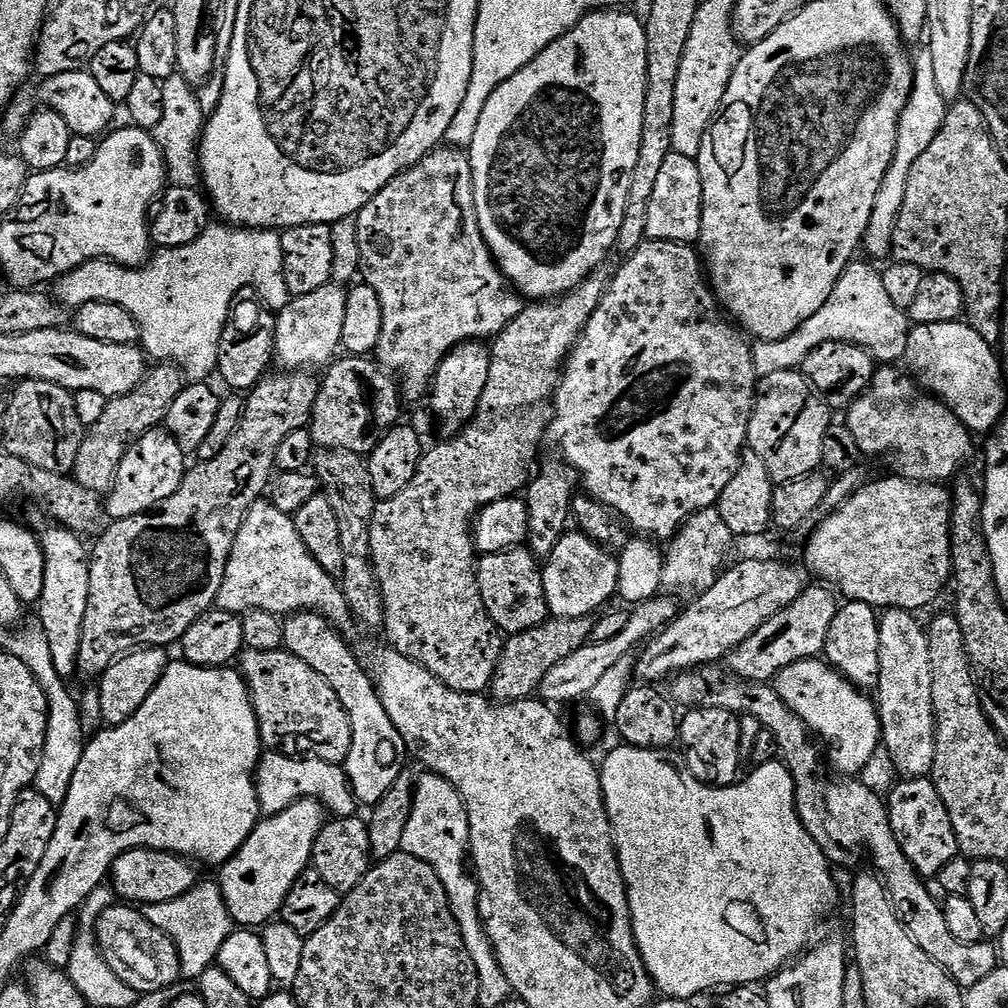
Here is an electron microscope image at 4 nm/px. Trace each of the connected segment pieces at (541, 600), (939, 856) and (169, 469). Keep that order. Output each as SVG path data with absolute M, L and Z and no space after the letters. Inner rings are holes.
M527 547L508 548L505 552L495 552L489 556L481 555L476 565L476 581L482 602L501 633L525 632L549 619L542 564Z
M904 778L899 782L901 784L894 785L892 793L886 796L894 838L898 838L898 846L902 846L902 852L917 875L921 878L939 877L940 871L955 856L961 855L950 822L950 810L946 810L946 802L942 802L942 794L938 794L936 783L930 778Z
M153 430L138 437L118 466L116 484L106 496L106 516L109 521L134 518L156 508L158 502L170 498L184 481L186 454L166 430Z

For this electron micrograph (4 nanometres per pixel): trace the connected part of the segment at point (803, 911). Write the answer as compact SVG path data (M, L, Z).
M619 747L605 758L604 764L602 763L600 781L604 791L608 821L612 823L612 837L616 843L622 878L628 891L634 938L644 959L646 970L652 976L655 991L664 998L692 1000L702 995L707 988L716 988L719 984L756 986L771 980L781 968L787 968L809 947L808 935L811 934L812 927L823 916L830 915L840 900L836 880L832 877L833 865L829 863L826 854L822 854L818 842L810 838L806 826L802 826L798 818L794 778L787 764L780 758L765 764L757 764L751 769L752 776L745 775L743 779L728 788L713 788L710 784L703 784L700 780L696 780L694 774L686 770L681 757L671 756L673 754L671 751Z

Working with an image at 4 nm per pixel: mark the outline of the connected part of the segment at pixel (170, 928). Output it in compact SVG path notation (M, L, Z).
M198 882L186 894L182 894L182 898L146 904L142 911L146 919L173 940L181 960L180 975L184 978L199 978L206 969L213 967L222 950L222 942L226 942L226 938L234 930L232 915L226 906L219 883L216 882Z

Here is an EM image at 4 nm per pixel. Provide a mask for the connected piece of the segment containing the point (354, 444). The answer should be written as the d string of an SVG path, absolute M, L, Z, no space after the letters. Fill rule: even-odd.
M342 356L327 367L321 377L318 398L315 399L309 432L317 449L344 449L367 456L376 448L377 442L399 420L402 392L397 379L381 368L377 361L367 357Z

